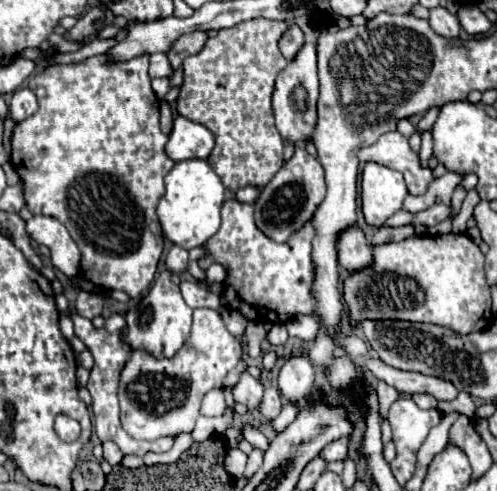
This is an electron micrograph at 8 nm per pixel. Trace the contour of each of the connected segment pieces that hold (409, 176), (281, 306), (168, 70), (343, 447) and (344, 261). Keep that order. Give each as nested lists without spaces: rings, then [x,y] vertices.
[[[399,132],[383,134],[375,144],[359,150],[361,162],[377,162],[403,174],[409,194],[421,196],[435,180],[433,170],[421,164],[419,152],[409,146],[409,140]]]
[[[237,198],[225,200],[221,208],[223,224],[219,232],[203,244],[207,254],[197,260],[201,270],[207,270],[215,262],[227,270],[227,276],[223,280],[223,296],[227,300],[227,306],[243,314],[249,322],[287,324],[299,314],[315,314],[315,264],[311,256],[311,242],[315,236],[313,222],[305,222],[289,236],[287,242],[277,244],[257,228],[253,214],[255,204],[239,202]]]
[[[157,52],[151,56],[151,66],[149,66],[149,74],[151,78],[155,76],[165,76],[165,78],[173,78],[173,68],[167,60],[165,52]]]
[[[341,438],[341,440],[333,442],[333,444],[329,444],[329,448],[325,448],[325,452],[321,452],[321,456],[323,456],[327,462],[345,460],[347,450],[349,450],[349,438]]]
[[[351,226],[339,234],[337,260],[347,272],[353,272],[371,264],[371,248],[367,246],[365,234],[359,226]]]

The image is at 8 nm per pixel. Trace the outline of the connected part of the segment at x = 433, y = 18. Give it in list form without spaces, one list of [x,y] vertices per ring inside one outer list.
[[[441,6],[431,10],[429,24],[431,24],[431,28],[433,28],[439,36],[443,36],[443,38],[447,38],[447,40],[455,40],[455,38],[459,38],[461,24],[459,24],[457,16],[449,14],[449,12],[447,12],[445,8],[441,8]]]

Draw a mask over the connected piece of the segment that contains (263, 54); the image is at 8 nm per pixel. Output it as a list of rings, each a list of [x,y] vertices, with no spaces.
[[[253,18],[233,28],[219,30],[217,36],[207,40],[205,48],[197,56],[189,56],[183,60],[185,78],[181,94],[177,98],[177,112],[193,122],[207,126],[215,134],[215,148],[207,160],[213,166],[213,170],[221,176],[225,188],[229,188],[231,192],[247,184],[265,186],[283,164],[283,138],[275,128],[271,112],[273,80],[277,72],[283,70],[287,64],[287,60],[281,56],[277,48],[281,32],[285,32],[285,22]]]

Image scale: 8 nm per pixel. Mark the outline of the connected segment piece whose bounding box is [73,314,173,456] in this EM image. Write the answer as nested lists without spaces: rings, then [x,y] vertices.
[[[73,314],[73,322],[75,322],[75,334],[79,340],[83,340],[83,344],[87,346],[87,350],[93,354],[95,358],[95,366],[91,370],[91,378],[87,382],[87,390],[91,392],[93,398],[93,418],[95,418],[95,432],[99,436],[101,442],[105,440],[113,440],[117,442],[117,446],[125,452],[125,454],[139,454],[145,456],[147,452],[167,452],[173,446],[173,440],[165,438],[165,440],[155,440],[155,442],[145,442],[145,440],[133,440],[131,436],[125,436],[121,422],[119,422],[119,400],[117,400],[117,380],[119,380],[119,372],[121,372],[121,364],[125,364],[125,360],[131,354],[131,348],[125,346],[119,340],[119,330],[123,328],[125,320],[121,314],[111,314],[105,320],[103,328],[95,328],[91,324],[89,318],[83,318],[79,314]]]

